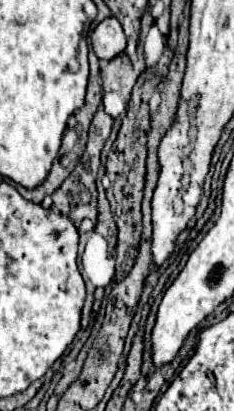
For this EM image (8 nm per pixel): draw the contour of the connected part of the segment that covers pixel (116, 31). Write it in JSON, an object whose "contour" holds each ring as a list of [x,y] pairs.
{"contour":[[[115,16],[105,18],[91,32],[91,47],[99,60],[113,60],[125,50],[126,44],[127,38],[123,34],[121,22]]]}

